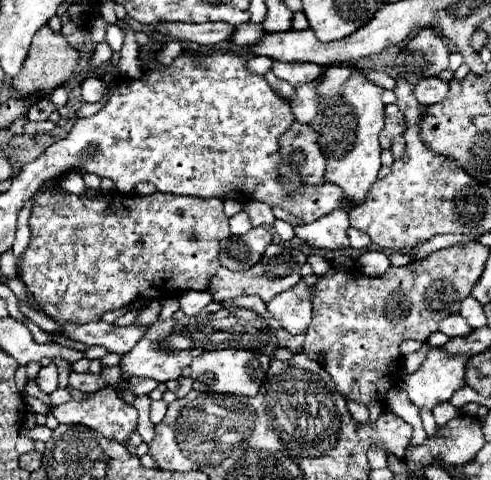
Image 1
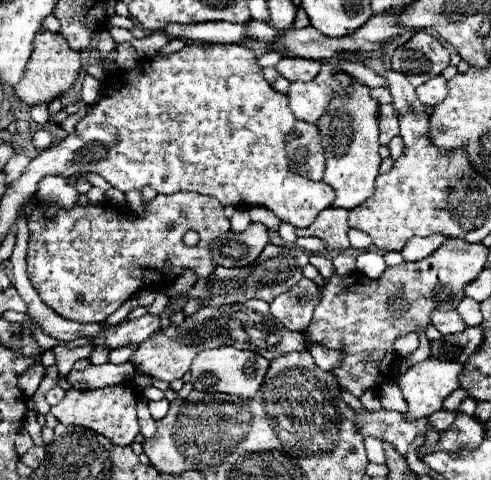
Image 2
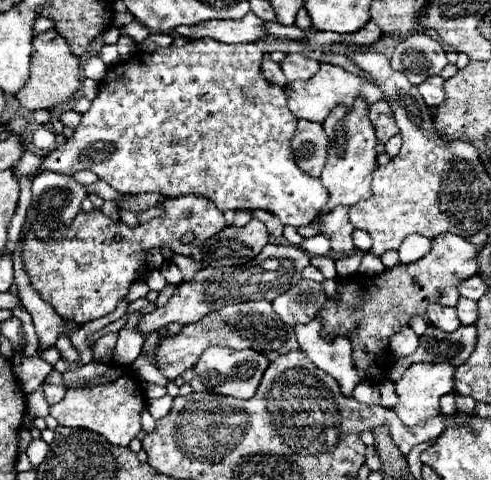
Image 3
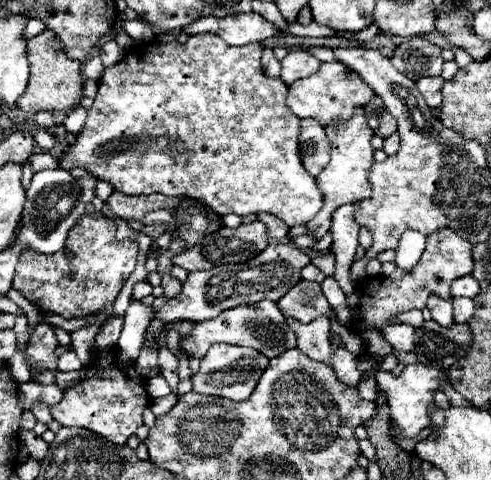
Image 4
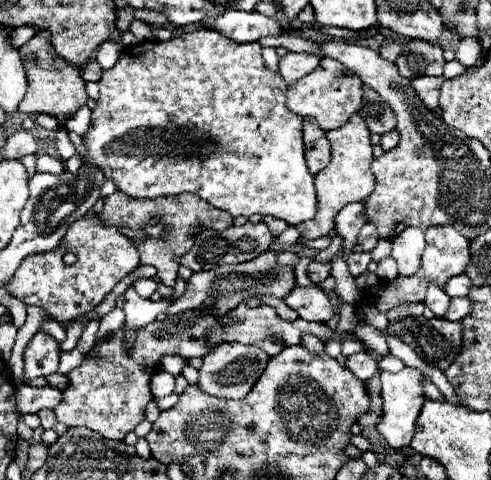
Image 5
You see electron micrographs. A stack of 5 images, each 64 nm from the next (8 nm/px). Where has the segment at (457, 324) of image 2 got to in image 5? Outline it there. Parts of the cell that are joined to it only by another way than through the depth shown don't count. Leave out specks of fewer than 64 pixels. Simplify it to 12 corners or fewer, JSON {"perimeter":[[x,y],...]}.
{"perimeter":[[428,284],[426,306],[444,318],[448,294],[438,284]]}

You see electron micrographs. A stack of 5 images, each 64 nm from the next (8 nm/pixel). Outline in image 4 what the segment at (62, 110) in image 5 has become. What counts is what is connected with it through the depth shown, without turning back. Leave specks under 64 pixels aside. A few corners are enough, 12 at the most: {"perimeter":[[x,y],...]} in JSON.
{"perimeter":[[52,30],[28,40],[22,112],[70,112],[82,100],[80,62]]}

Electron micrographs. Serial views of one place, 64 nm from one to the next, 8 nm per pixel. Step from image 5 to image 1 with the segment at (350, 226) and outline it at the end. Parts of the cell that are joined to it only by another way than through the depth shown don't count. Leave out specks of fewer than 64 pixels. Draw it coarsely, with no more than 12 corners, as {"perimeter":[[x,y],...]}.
{"perimeter":[[338,208],[306,226],[298,238],[314,248],[348,248],[348,212]]}

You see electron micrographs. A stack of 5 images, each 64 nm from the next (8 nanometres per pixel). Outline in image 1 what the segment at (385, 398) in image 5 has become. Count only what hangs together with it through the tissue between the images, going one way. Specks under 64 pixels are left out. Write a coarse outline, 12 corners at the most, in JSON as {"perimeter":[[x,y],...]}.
{"perimeter":[[432,348],[400,380],[418,410],[434,410],[464,386],[464,356]]}

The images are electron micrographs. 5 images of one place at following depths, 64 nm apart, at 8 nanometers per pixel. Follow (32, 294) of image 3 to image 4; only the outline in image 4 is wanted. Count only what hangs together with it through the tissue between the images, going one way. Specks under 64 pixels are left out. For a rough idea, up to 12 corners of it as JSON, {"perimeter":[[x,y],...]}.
{"perimeter":[[48,322],[26,344],[32,374],[56,372],[58,340]]}

